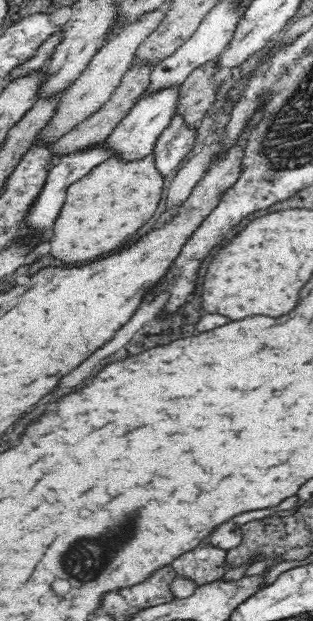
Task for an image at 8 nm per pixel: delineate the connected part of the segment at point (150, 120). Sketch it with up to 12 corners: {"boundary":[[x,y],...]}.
{"boundary":[[180,85],[150,91],[108,136],[122,159],[154,153]]}

